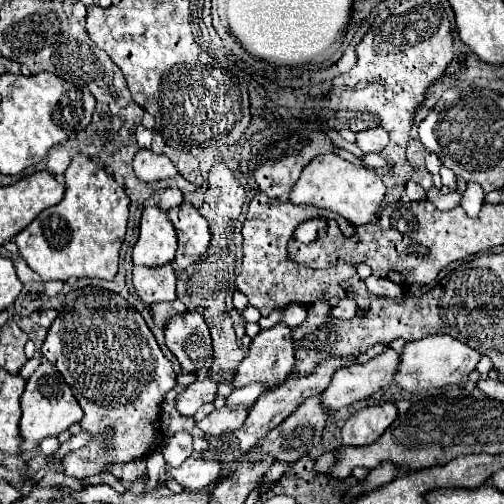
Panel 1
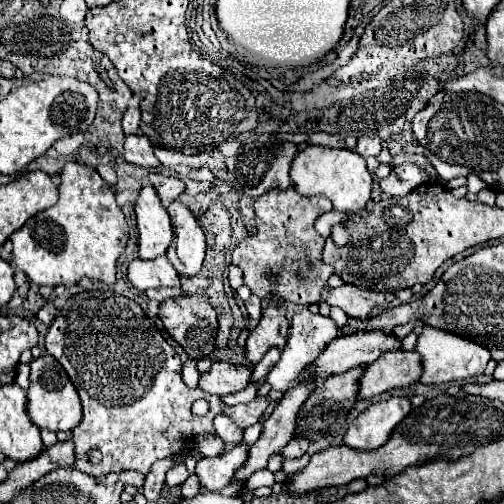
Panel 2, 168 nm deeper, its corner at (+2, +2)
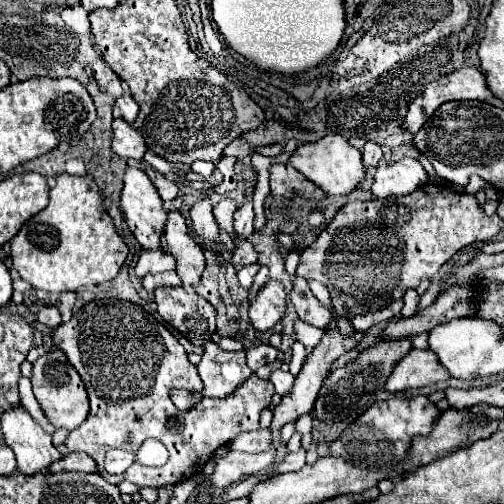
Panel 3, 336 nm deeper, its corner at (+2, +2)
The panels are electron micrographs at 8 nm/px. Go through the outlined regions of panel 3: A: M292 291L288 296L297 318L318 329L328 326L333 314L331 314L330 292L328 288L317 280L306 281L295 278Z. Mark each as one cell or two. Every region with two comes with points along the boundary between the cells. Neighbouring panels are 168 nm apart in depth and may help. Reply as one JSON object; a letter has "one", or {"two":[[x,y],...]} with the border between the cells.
{"A":{"two":[[308,281],[311,292],[330,311]]}}

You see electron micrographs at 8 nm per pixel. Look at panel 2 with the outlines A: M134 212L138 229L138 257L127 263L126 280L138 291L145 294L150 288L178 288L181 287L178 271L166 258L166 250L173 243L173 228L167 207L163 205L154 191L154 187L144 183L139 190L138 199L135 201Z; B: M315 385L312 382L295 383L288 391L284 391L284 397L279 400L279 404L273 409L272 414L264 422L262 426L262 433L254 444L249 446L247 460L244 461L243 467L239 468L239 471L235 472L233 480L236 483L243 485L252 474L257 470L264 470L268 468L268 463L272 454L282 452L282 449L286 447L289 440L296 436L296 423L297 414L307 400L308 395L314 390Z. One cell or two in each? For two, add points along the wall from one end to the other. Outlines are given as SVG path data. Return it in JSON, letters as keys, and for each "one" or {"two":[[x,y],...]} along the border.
{"A":{"two":[[164,255],[157,255],[149,259],[136,257]]},"B":"one"}

